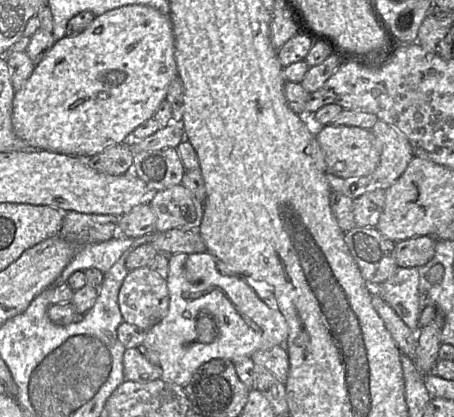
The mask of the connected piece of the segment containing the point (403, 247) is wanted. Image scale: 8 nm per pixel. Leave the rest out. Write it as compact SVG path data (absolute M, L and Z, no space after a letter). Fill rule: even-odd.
M419 236L399 241L395 246L396 263L403 268L418 268L426 265L435 255L437 239Z

